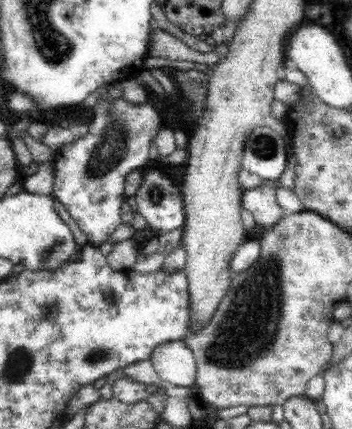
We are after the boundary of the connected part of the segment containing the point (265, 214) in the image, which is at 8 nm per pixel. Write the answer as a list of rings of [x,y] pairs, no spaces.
[[[267,181],[254,189],[244,189],[241,206],[249,210],[257,220],[259,231],[255,239],[259,240],[264,231],[271,229],[282,217],[283,210],[276,199],[276,189],[272,182]]]

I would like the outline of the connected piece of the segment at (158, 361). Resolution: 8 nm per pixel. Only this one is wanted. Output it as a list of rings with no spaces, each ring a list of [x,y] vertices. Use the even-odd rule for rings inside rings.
[[[182,340],[156,346],[149,359],[162,383],[190,387],[195,382],[196,359]]]

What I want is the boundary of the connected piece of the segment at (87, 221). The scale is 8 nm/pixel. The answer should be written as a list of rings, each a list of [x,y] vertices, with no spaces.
[[[102,92],[100,100],[92,107],[93,118],[88,125],[88,133],[80,140],[63,146],[58,152],[52,154],[54,161],[53,171],[53,197],[64,206],[88,237],[88,243],[99,247],[106,242],[108,236],[122,224],[120,209],[126,201],[124,195],[124,176],[142,170],[148,164],[148,150],[160,130],[167,125],[158,108],[147,101],[140,104],[131,104],[124,97],[110,99],[108,94]]]

